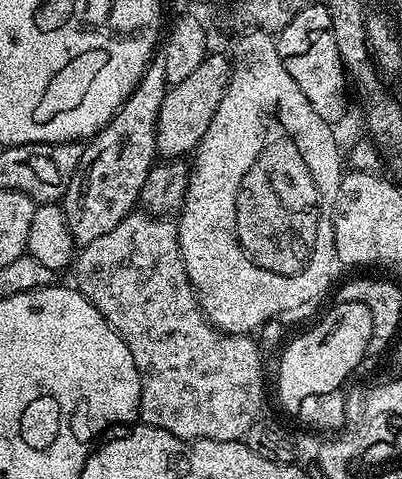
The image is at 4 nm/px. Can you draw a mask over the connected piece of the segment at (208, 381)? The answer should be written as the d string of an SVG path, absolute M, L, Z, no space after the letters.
M137 209L111 233L84 244L75 259L76 290L123 337L141 378L139 419L150 427L162 427L180 439L241 441L262 414L265 379L261 376L261 351L249 335L229 335L213 326L197 303L183 265L176 222Z

